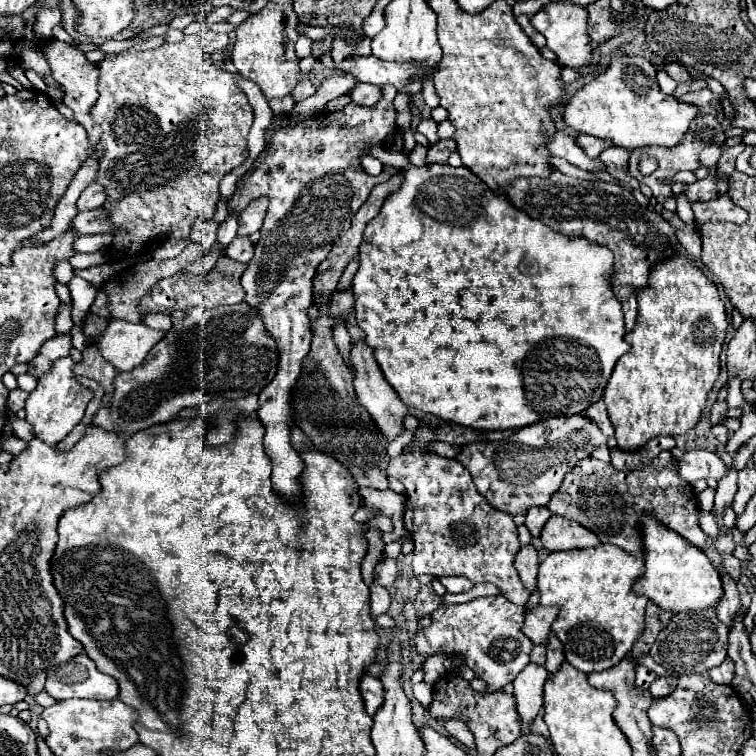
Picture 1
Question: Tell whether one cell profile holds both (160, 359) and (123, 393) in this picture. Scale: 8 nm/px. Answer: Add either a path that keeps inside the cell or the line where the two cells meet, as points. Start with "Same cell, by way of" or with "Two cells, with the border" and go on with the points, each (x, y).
Same cell, by way of (124, 391)

